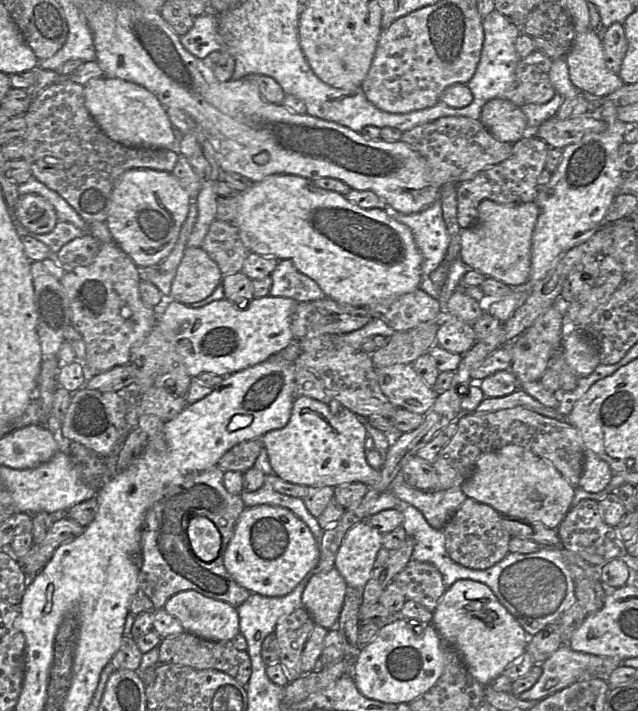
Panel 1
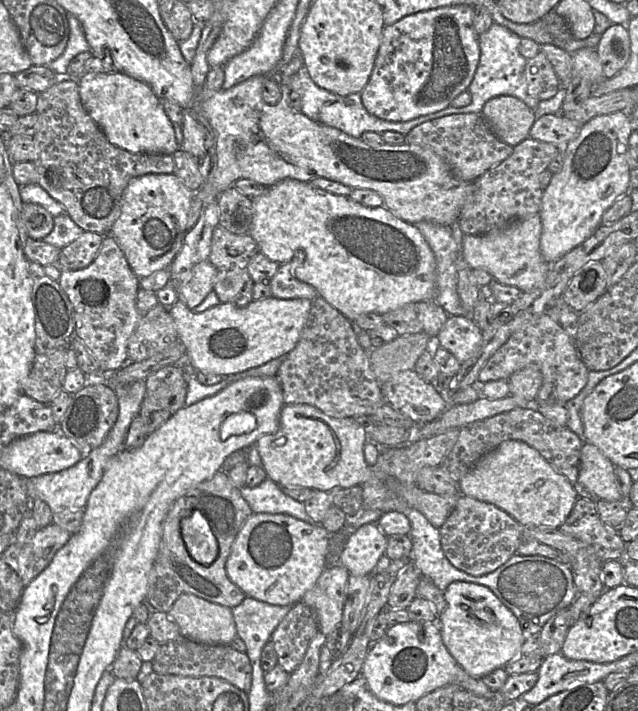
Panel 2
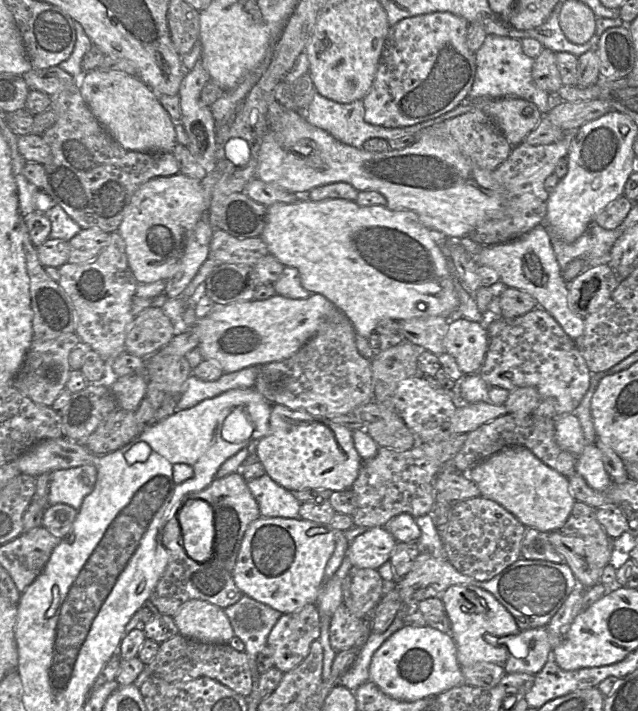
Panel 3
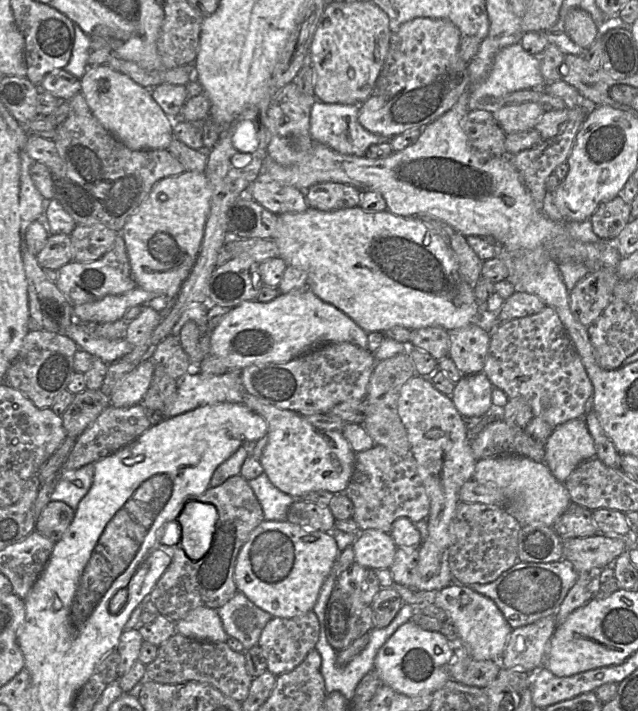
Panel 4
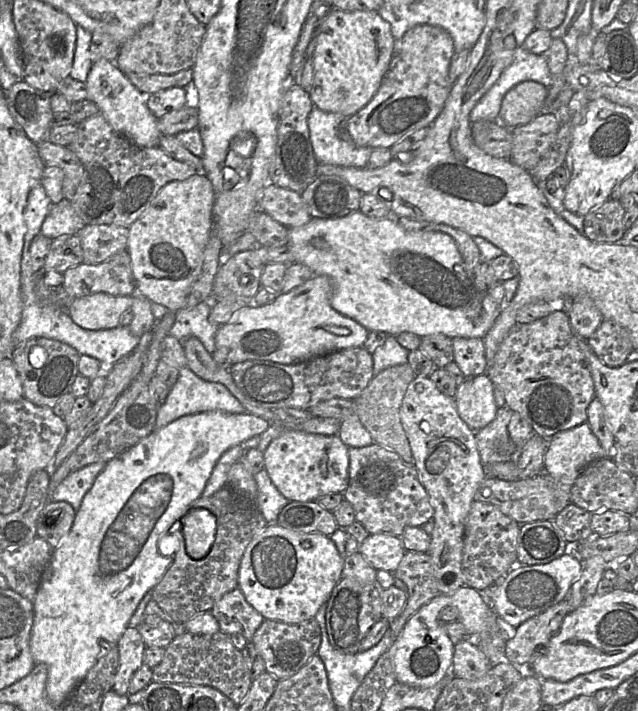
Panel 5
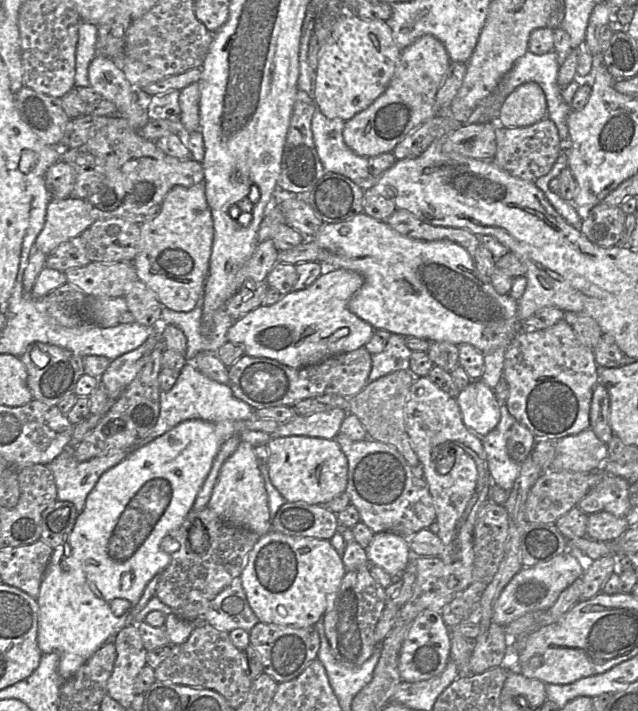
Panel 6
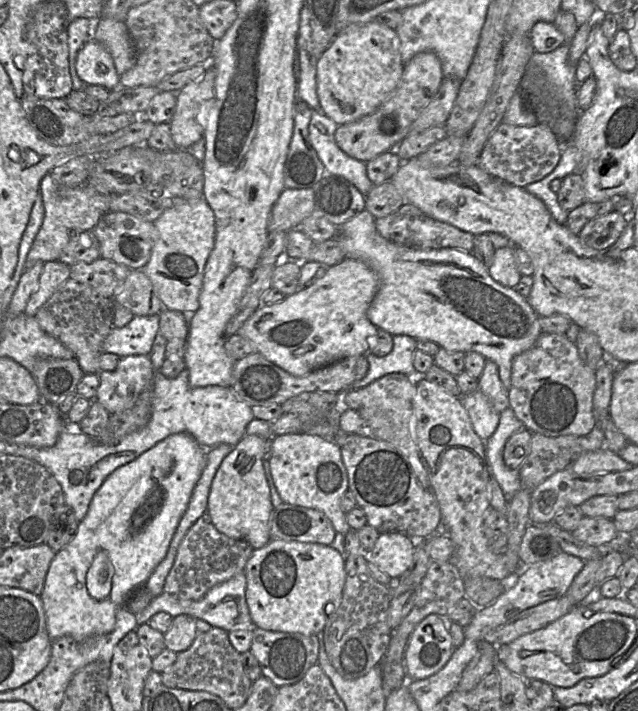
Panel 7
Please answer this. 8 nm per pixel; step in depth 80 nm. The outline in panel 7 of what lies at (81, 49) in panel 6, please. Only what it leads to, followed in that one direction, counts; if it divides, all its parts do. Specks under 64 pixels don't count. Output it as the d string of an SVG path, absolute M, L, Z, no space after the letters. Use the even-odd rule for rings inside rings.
M77 18L68 26L69 71L72 80L72 89L84 89L85 84L77 75L75 62L79 50L90 39L94 39L98 19Z

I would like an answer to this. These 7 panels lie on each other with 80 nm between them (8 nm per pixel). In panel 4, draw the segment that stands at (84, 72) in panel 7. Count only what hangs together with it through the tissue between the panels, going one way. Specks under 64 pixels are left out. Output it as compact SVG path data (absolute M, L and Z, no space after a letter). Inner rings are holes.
M107 65L88 67L80 79L92 115L119 142L131 150L167 150L173 140L173 122L155 102L151 89L144 88Z

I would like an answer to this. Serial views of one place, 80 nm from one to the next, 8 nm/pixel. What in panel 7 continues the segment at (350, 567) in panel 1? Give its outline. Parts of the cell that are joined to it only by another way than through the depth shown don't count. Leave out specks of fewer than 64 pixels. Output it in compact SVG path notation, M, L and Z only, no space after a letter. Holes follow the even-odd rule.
M384 532L378 536L373 549L366 553L390 578L400 578L411 566L415 549L415 540L401 532Z

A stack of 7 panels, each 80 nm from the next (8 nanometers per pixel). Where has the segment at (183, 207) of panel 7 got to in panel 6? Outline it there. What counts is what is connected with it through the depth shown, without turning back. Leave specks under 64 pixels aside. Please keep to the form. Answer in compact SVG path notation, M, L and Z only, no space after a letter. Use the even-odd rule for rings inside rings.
M204 182L192 187L174 186L156 216L140 224L139 251L133 260L138 279L157 294L165 307L179 312L192 310L203 298L213 237Z

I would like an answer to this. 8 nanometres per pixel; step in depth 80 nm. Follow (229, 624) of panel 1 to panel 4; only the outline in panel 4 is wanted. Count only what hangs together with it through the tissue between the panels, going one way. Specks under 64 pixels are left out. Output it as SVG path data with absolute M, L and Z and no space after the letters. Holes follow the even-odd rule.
M206 607L191 611L176 622L176 629L177 633L197 640L227 643L229 639L217 610Z

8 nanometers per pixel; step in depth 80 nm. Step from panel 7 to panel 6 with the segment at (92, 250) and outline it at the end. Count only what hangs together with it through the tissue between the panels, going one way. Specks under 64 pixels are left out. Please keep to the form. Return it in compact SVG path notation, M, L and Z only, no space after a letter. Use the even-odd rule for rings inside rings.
M79 235L59 244L48 254L45 266L66 271L69 268L81 267L90 262L84 241Z

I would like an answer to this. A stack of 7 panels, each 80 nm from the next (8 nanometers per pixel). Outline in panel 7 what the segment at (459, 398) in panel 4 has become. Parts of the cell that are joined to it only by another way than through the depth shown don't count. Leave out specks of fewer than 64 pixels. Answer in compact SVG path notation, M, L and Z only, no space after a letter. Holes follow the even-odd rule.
M479 389L471 394L459 397L461 397L475 433L486 442L495 432L500 414L493 408L487 396Z

